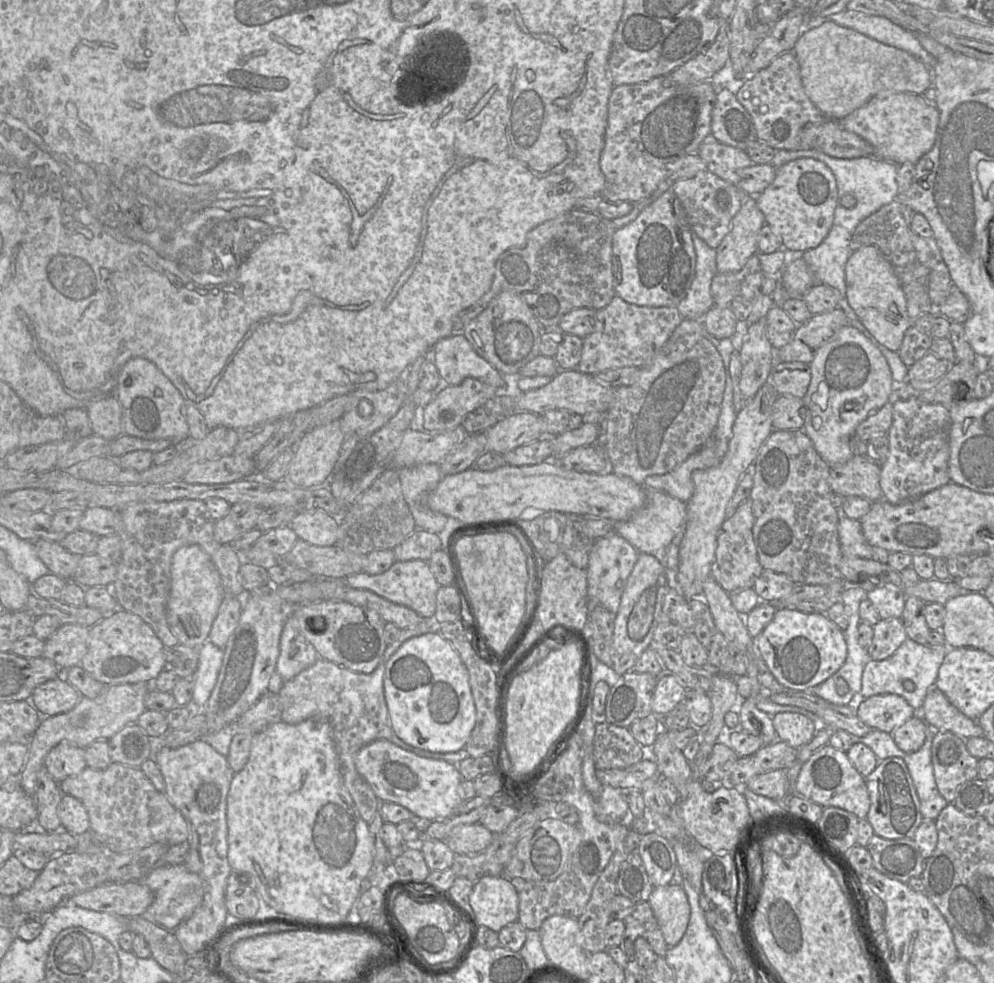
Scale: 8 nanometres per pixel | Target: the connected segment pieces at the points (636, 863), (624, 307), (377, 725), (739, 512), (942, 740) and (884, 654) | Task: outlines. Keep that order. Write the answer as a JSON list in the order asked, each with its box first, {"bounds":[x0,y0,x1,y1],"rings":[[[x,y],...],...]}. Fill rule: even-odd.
[{"bounds":[617,848,654,903],"rings":[[[637,848],[621,864],[617,878],[617,891],[634,903],[639,903],[648,902],[653,889],[654,886],[648,877]]]},{"bounds":[577,295,683,375],"rings":[[[615,295],[604,308],[596,310],[599,322],[596,331],[583,339],[581,360],[577,366],[578,371],[594,375],[610,369],[622,367],[644,367],[649,364],[654,355],[669,340],[670,336],[683,320],[677,307],[649,307],[627,303]]]},{"bounds":[278,620,434,824],"rings":[[[423,620],[414,627],[400,629],[398,638],[387,645],[378,666],[368,674],[354,672],[334,662],[318,658],[313,665],[284,682],[278,693],[282,704],[283,722],[298,724],[313,716],[328,719],[344,785],[360,816],[368,824],[380,807],[380,800],[368,782],[357,772],[354,759],[362,747],[378,739],[390,741],[393,734],[384,694],[384,672],[388,660],[406,640],[433,629],[434,620]]]},{"bounds":[711,498,764,594],"rings":[[[748,498],[738,506],[731,517],[725,519],[718,534],[711,576],[729,594],[745,588],[753,588],[755,581],[764,570],[759,562],[753,538],[754,522],[752,501]]]},{"bounds":[931,731,978,803],"rings":[[[937,731],[932,741],[931,759],[940,794],[953,803],[959,786],[978,777],[978,760],[966,747],[966,740],[950,731]]]},{"bounds":[867,618,907,661],"rings":[[[901,618],[880,619],[873,629],[873,639],[867,648],[872,660],[880,661],[890,657],[907,638]]]}]

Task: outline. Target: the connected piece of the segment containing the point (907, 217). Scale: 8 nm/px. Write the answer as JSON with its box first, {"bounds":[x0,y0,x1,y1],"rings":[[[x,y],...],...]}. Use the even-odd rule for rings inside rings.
{"bounds":[850,200,943,320],"rings":[[[893,200],[860,222],[850,241],[852,252],[864,246],[876,246],[893,265],[906,297],[907,313],[911,320],[934,311],[928,294],[929,276],[933,268],[943,261],[934,237],[923,238],[911,230],[914,213],[907,205]]]}

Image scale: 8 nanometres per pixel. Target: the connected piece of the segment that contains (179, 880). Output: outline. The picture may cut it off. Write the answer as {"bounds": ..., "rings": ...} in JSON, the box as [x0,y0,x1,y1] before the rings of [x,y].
{"bounds":[138,864,204,931],"rings":[[[184,864],[154,867],[138,881],[146,884],[154,895],[152,904],[141,917],[171,931],[193,915],[204,896],[204,884],[201,878],[190,872]]]}

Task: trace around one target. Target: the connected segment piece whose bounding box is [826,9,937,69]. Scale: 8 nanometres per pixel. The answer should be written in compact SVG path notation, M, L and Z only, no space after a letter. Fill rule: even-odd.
M845 9L826 19L851 28L880 43L904 50L918 58L929 69L933 69L936 65L937 60L921 46L916 34L885 17Z

